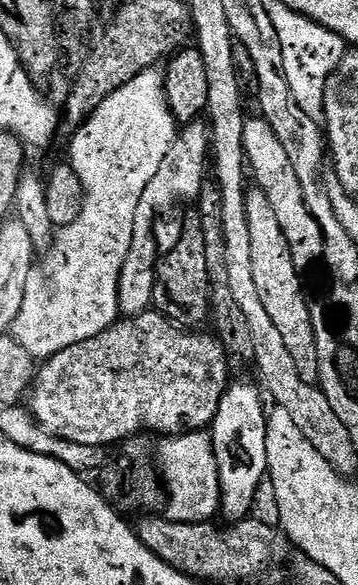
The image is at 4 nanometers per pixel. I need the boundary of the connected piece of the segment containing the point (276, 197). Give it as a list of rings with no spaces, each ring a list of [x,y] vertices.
[[[263,117],[246,118],[243,129],[243,149],[248,170],[257,178],[256,186],[265,194],[267,201],[275,209],[275,217],[285,230],[285,236],[291,249],[291,257],[297,270],[305,273],[313,262],[320,260],[325,253],[325,233],[319,221],[311,213],[305,203],[304,187],[297,174],[295,165],[291,165],[291,157],[287,149],[283,149],[283,141],[275,137],[271,125]]]

